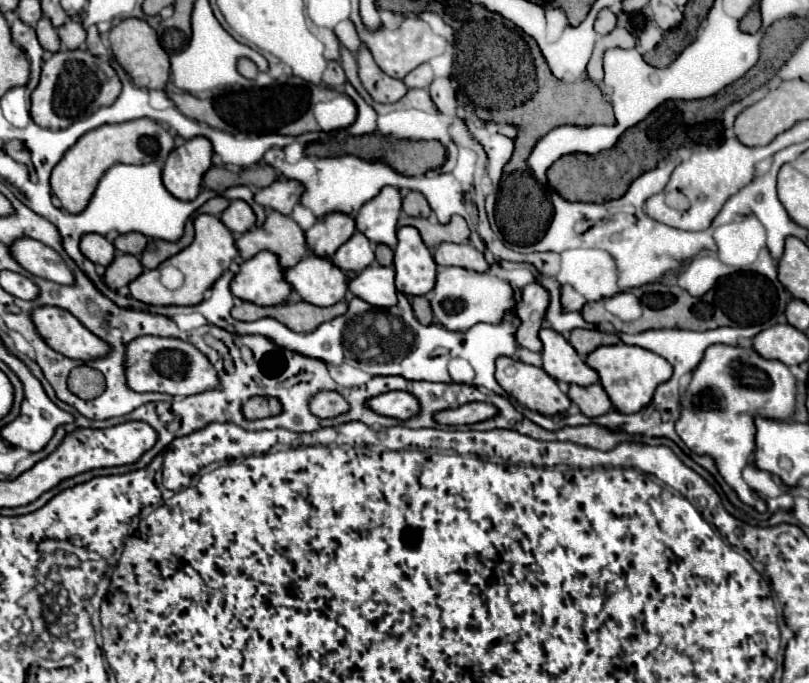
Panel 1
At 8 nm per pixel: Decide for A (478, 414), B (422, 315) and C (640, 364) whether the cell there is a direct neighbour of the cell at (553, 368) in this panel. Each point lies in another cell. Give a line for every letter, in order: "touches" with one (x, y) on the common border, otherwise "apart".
A: apart
B: apart
C: touches (593, 369)

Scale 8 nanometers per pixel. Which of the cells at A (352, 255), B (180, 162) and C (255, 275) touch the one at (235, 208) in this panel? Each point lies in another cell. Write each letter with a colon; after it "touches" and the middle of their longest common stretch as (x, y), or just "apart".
A: apart
B: apart
C: apart

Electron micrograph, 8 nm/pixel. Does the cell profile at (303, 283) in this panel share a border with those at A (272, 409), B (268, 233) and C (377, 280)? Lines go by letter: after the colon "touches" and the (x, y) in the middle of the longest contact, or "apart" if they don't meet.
A: apart
B: touches (298, 262)
C: touches (348, 285)

